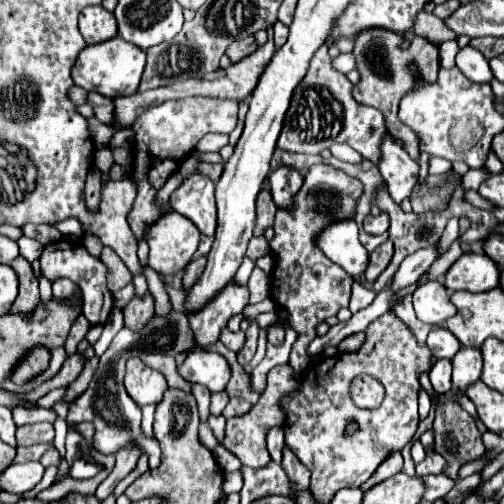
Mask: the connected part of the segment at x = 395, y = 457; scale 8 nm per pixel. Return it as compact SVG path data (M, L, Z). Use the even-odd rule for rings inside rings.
M392 452L392 454L380 464L380 468L376 468L376 472L368 478L368 482L364 482L364 486L360 486L360 488L366 492L366 490L370 490L372 486L380 484L382 480L386 480L386 478L398 474L400 470L402 470L402 454L400 454L400 452Z

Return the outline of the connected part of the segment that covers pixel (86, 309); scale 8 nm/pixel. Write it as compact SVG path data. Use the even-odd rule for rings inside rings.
M60 240L60 244L56 244L56 250L54 250L54 242L48 244L40 256L40 264L42 264L42 272L44 276L48 276L50 280L56 280L56 278L70 278L72 282L76 282L82 290L82 298L84 298L84 304L82 304L82 314L90 320L92 326L96 324L104 324L108 320L108 314L114 306L114 298L112 298L112 292L108 290L106 286L106 274L108 274L108 268L106 264L92 256L82 244L68 244L68 240Z

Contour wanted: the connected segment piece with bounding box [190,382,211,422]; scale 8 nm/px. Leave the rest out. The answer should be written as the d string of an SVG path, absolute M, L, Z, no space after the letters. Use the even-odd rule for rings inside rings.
M190 382L190 390L192 390L192 394L196 396L196 402L198 402L200 422L206 422L206 418L210 416L208 406L210 406L211 392L206 386L192 384L192 382Z

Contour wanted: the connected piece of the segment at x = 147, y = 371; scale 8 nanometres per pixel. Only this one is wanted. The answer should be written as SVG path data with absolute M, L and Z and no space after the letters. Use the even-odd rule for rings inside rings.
M142 362L128 364L126 376L124 376L124 386L126 386L128 396L138 406L158 404L160 396L164 396L164 390L168 388L166 378L158 370L152 370L152 368L144 366Z

